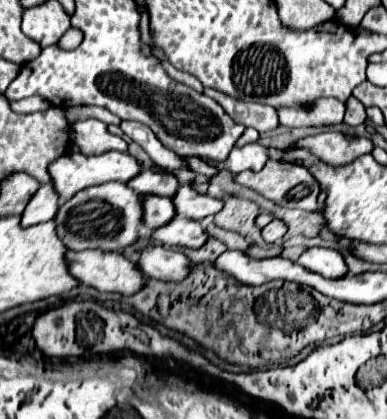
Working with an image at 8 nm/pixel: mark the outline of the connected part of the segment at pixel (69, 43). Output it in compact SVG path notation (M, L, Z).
M69 29L69 31L65 31L65 35L57 41L57 47L61 47L61 49L75 49L75 47L79 47L81 45L81 39L83 39L83 33L79 31L79 29Z

